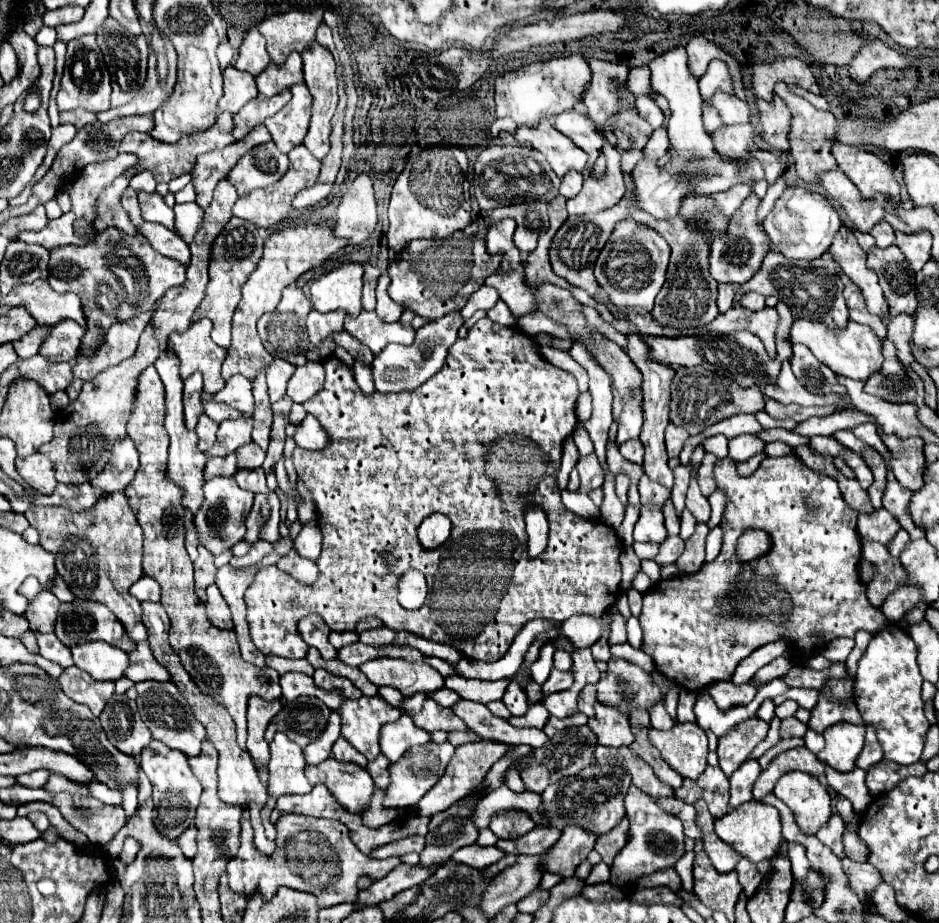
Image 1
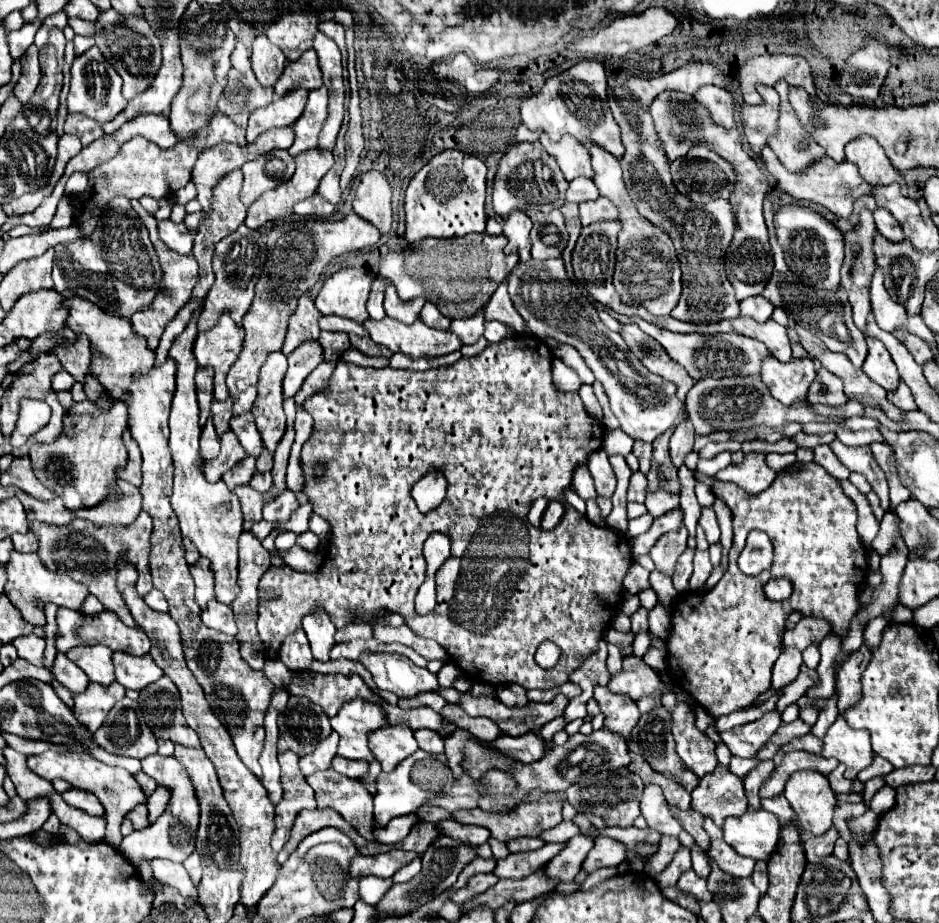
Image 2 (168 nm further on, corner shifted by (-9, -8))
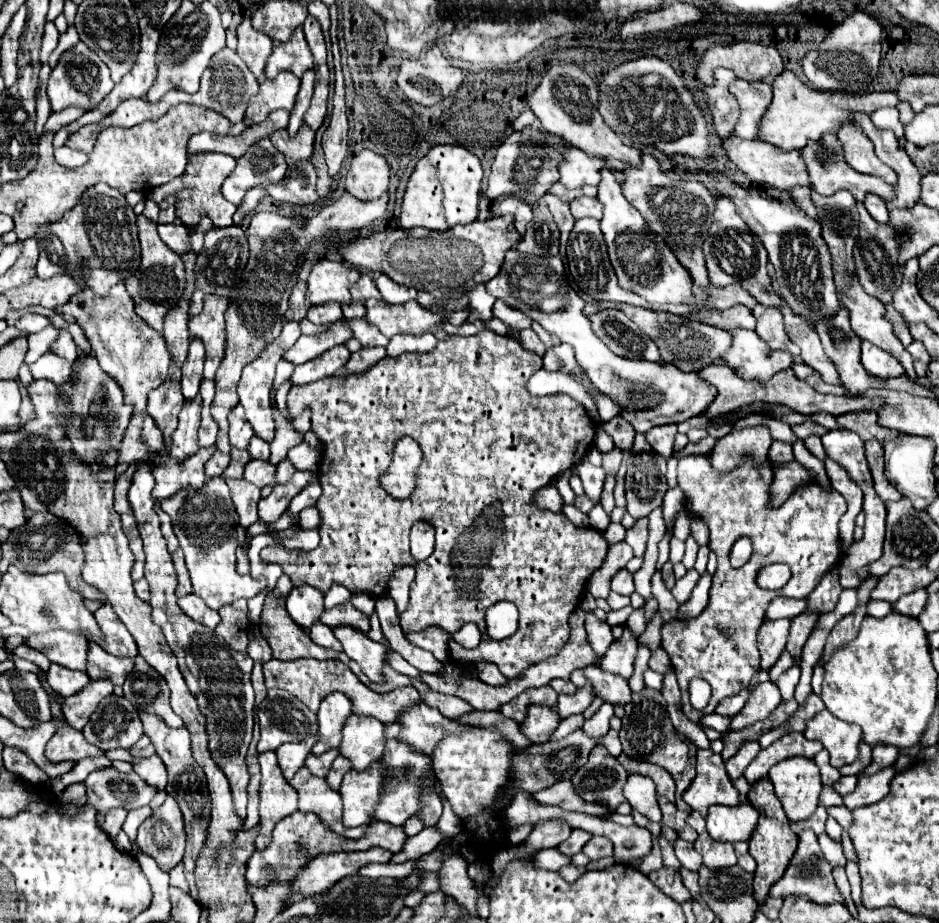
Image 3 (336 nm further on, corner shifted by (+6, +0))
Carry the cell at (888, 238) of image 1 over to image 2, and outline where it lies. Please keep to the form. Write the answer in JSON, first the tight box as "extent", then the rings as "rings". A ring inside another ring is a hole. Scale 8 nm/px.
{"extent":[873,208,903,242],"rings":[[[875,208],[873,210],[873,218],[875,218],[875,224],[877,224],[877,230],[887,236],[887,240],[891,242],[899,242],[903,240],[903,230],[899,226],[899,222],[891,216],[891,212],[887,212],[885,208]]]}

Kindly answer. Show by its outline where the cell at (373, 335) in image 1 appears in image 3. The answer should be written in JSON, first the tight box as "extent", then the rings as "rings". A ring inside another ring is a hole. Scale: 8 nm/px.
{"extent":[366,300,444,336],"rings":[[[366,300],[366,320],[384,336],[394,334],[426,334],[442,330],[444,316],[422,308],[416,300],[406,304],[386,304],[382,300]]]}

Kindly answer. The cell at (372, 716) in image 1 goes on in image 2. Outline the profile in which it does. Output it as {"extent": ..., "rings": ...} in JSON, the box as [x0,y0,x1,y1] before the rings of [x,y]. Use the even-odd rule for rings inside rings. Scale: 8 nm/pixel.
{"extent":[331,700,387,762],"rings":[[[351,700],[343,704],[335,718],[331,718],[331,728],[339,734],[339,756],[349,760],[371,762],[371,750],[367,748],[367,734],[375,728],[387,726],[385,712],[375,702]]]}

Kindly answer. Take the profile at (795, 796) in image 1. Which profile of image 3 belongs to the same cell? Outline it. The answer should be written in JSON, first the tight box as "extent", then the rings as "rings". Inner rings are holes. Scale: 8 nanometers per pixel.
{"extent":[770,758,822,822],"rings":[[[788,758],[776,764],[770,774],[776,796],[784,806],[790,822],[808,820],[816,806],[822,790],[820,772],[810,758]]]}

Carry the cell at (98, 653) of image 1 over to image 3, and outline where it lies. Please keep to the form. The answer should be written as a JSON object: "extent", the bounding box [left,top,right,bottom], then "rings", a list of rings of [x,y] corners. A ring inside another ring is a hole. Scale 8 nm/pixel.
{"extent":[28,630,88,672],"rings":[[[52,630],[52,632],[46,632],[46,634],[36,634],[36,636],[30,636],[28,642],[32,648],[40,650],[42,654],[48,656],[50,662],[56,662],[60,666],[66,666],[66,668],[72,668],[72,670],[80,670],[80,672],[86,672],[86,656],[88,656],[88,640],[80,634],[72,634],[72,632],[60,632],[60,630]]]}

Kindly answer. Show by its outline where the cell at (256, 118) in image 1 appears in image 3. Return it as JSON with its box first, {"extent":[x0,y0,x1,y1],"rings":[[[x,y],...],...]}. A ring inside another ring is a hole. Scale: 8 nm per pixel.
{"extent":[244,72,300,124],"rings":[[[280,72],[274,80],[262,80],[260,92],[250,98],[248,110],[244,114],[244,120],[250,120],[250,124],[260,124],[268,118],[274,110],[292,110],[296,94],[300,88],[300,78],[292,76],[292,72]]]}

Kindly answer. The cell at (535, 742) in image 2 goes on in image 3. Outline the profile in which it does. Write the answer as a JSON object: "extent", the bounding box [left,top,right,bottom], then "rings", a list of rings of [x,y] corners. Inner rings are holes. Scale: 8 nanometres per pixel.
{"extent":[520,706,560,744],"rings":[[[530,706],[526,720],[520,724],[520,730],[532,744],[544,744],[550,740],[558,722],[560,716],[552,708]]]}

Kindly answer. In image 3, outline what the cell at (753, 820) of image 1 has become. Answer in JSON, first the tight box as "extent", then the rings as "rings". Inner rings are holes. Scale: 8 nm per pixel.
{"extent":[706,802,758,842],"rings":[[[746,802],[738,806],[712,806],[706,816],[708,834],[718,842],[748,842],[756,824],[758,824],[756,808]]]}

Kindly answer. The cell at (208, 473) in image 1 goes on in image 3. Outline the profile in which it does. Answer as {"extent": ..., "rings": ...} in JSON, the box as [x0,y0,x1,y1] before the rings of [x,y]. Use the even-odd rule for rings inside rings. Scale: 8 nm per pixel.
{"extent":[222,448,250,478],"rings":[[[232,448],[232,452],[230,452],[230,464],[222,472],[222,478],[242,478],[242,472],[244,472],[244,466],[246,466],[248,460],[250,460],[248,450]]]}

